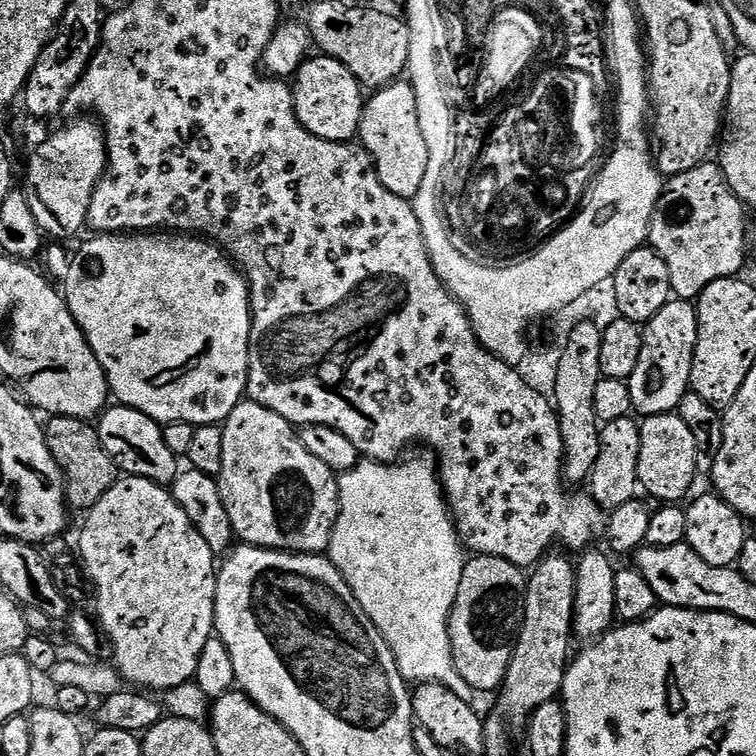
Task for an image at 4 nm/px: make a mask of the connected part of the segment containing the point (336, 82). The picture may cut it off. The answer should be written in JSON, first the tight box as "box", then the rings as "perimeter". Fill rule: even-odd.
{"box":[294,54,366,141],"perimeter":[[[323,54],[314,56],[305,59],[294,76],[296,116],[300,119],[301,126],[318,138],[351,141],[360,131],[360,120],[366,103],[365,89],[354,78],[354,74],[342,66],[342,62]]]}

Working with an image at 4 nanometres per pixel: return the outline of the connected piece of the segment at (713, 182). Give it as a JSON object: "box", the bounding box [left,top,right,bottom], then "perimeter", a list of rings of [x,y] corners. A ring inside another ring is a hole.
{"box":[647,162,749,301],"perimeter":[[[705,162],[686,170],[682,174],[671,177],[663,185],[660,201],[652,215],[652,225],[648,230],[647,243],[666,262],[666,270],[670,270],[670,286],[676,300],[695,301],[710,282],[721,280],[727,276],[739,277],[740,267],[744,264],[747,244],[749,217],[744,217],[746,205],[737,198],[734,190],[728,185],[719,163]]]}

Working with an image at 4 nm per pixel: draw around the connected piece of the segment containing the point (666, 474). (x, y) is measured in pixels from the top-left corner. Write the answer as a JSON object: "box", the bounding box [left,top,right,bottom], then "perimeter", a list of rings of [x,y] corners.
{"box":[639,414,698,502],"perimeter":[[[678,414],[647,416],[640,424],[639,485],[662,502],[678,502],[690,488],[698,466],[698,443]]]}

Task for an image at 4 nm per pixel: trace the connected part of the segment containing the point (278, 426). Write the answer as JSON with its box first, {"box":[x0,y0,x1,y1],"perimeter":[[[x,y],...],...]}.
{"box":[220,398,339,554],"perimeter":[[[250,398],[241,399],[236,404],[231,413],[226,417],[222,424],[224,437],[222,438],[222,456],[220,458],[220,469],[224,471],[224,494],[221,496],[222,502],[225,504],[226,512],[229,514],[232,523],[232,531],[245,544],[254,544],[259,548],[269,550],[283,550],[293,554],[320,554],[329,547],[329,540],[332,534],[332,526],[336,520],[336,513],[339,508],[339,486],[337,484],[337,473],[332,472],[326,466],[326,462],[318,462],[318,458],[314,458],[314,454],[310,454],[310,450],[306,450],[306,446],[302,446],[297,429],[288,423],[286,418],[282,418],[278,414],[274,414],[274,410],[270,410],[266,406],[256,404]]]}

